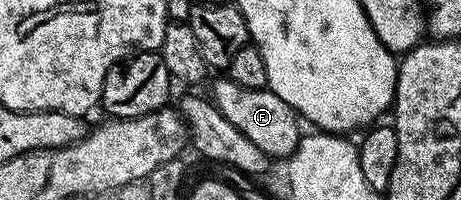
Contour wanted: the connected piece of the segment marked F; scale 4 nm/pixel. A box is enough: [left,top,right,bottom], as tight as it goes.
[212,77,304,160]

